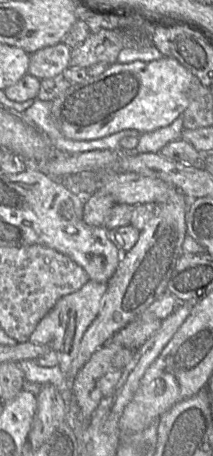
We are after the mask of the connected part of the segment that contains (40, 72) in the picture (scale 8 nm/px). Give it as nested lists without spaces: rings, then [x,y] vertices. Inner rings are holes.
[[[63,42],[30,54],[28,74],[44,80],[53,78],[70,66],[71,48]]]

